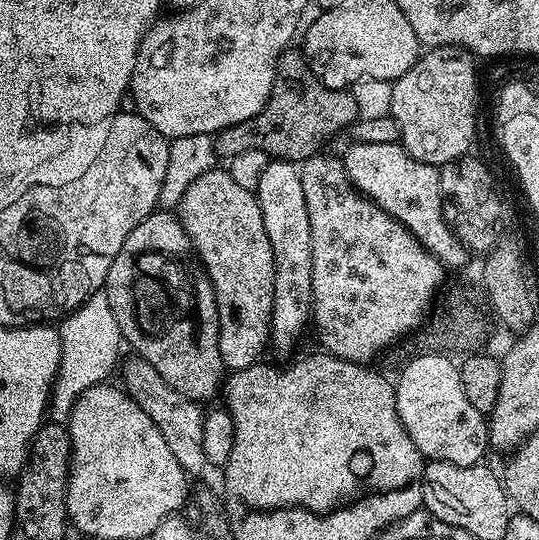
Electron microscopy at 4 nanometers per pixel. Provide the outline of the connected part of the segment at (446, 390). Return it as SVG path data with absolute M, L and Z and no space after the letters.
M434 350L423 351L423 356L414 356L402 368L402 373L399 374L398 380L394 384L394 393L396 394L396 411L400 422L404 426L404 430L408 430L408 438L412 438L412 442L416 442L416 450L420 450L420 454L427 460L443 460L444 462L452 462L456 466L472 466L473 464L483 463L482 455L488 452L488 420L487 417L480 411L472 407L472 402L468 402L468 397L464 395L464 386L460 382L460 370L455 361L450 361L451 357L446 354L439 354Z

